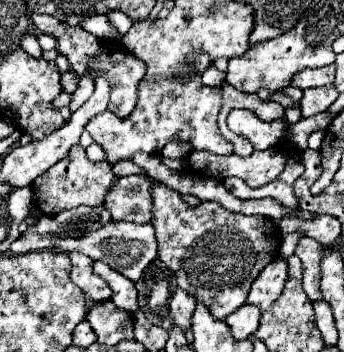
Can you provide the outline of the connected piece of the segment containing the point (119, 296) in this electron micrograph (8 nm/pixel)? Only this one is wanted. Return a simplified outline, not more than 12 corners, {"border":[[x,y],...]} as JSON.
{"border":[[95,262],[93,270],[113,288],[113,300],[127,312],[139,310],[137,290],[129,278]]}

